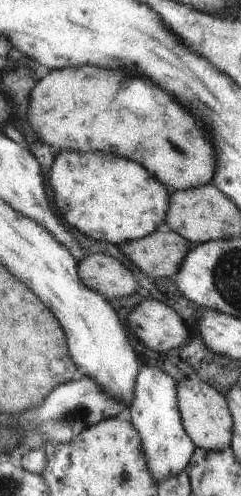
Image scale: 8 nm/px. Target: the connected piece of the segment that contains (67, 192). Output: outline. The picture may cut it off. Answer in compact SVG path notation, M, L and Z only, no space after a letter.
M58 152L51 166L49 182L54 192L57 208L65 220L75 229L98 241L113 245L132 241L153 233L157 228L166 225L166 214L169 208L168 187L165 187L143 164L126 157L98 152Z

